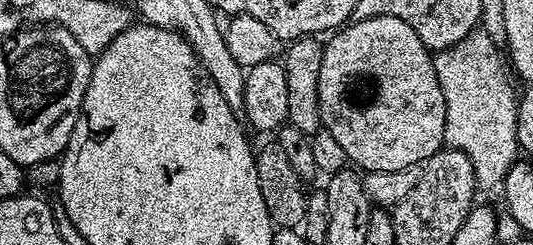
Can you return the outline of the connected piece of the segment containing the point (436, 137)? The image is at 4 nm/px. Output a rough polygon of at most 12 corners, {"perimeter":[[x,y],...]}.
{"perimeter":[[398,17],[323,45],[321,124],[358,170],[443,148],[434,54]]}

